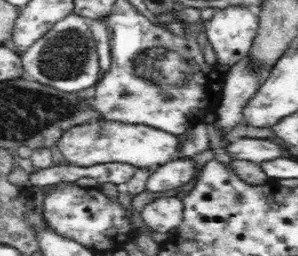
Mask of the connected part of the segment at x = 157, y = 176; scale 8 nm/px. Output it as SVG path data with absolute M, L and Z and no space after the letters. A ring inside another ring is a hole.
M176 158L175 161L155 167L148 179L146 189L152 193L172 191L192 181L198 175L198 167L192 158Z

